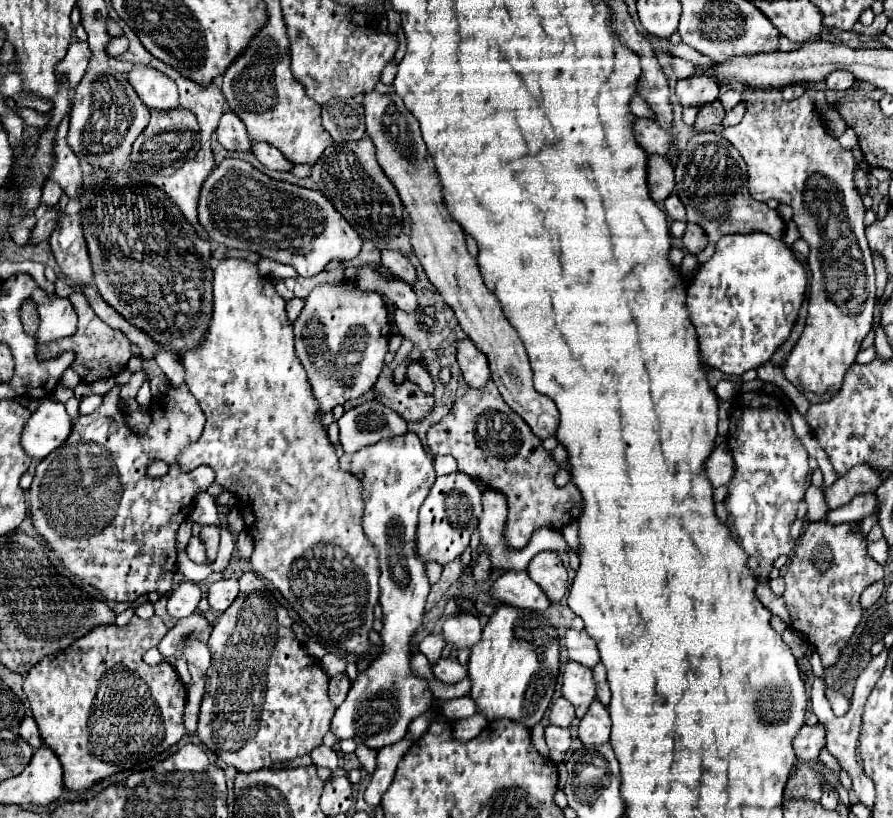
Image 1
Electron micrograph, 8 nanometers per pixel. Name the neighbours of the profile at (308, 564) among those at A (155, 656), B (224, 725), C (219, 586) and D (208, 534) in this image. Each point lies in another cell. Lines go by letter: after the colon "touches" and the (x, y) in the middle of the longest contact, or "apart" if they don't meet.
A: apart
B: touches (259, 576)
C: apart
D: apart

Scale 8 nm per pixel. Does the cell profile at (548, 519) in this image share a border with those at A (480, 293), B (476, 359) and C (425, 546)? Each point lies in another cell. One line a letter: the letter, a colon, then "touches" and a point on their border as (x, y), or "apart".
A: touches (514, 409)
B: touches (481, 386)
C: touches (469, 476)

